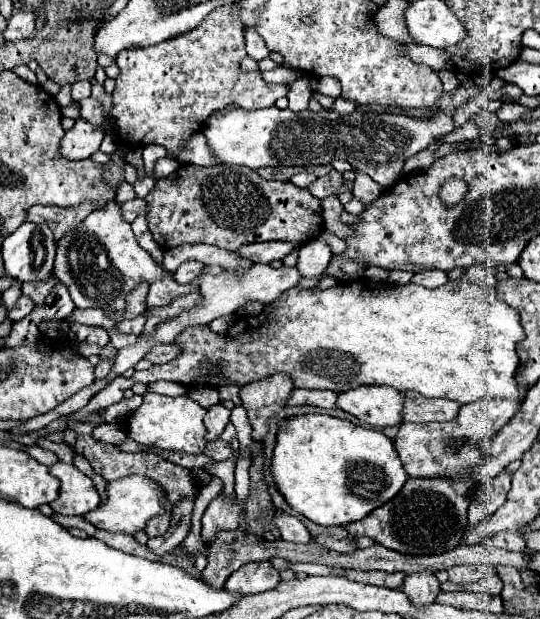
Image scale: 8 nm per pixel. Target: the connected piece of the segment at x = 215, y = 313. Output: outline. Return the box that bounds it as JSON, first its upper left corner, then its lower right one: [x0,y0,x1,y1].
[114,263,302,375]

